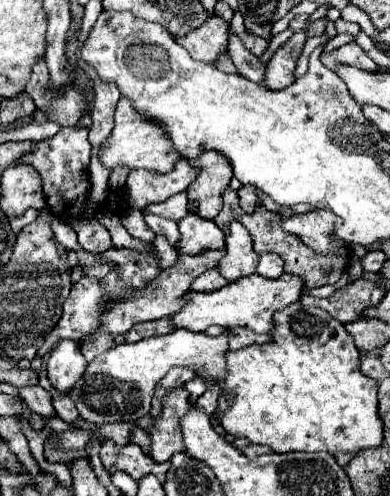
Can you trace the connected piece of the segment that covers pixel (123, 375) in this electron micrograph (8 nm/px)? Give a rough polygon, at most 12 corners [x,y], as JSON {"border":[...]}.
{"border":[[226,335],[120,341],[68,397],[84,421],[148,415],[170,367],[224,375]]}

